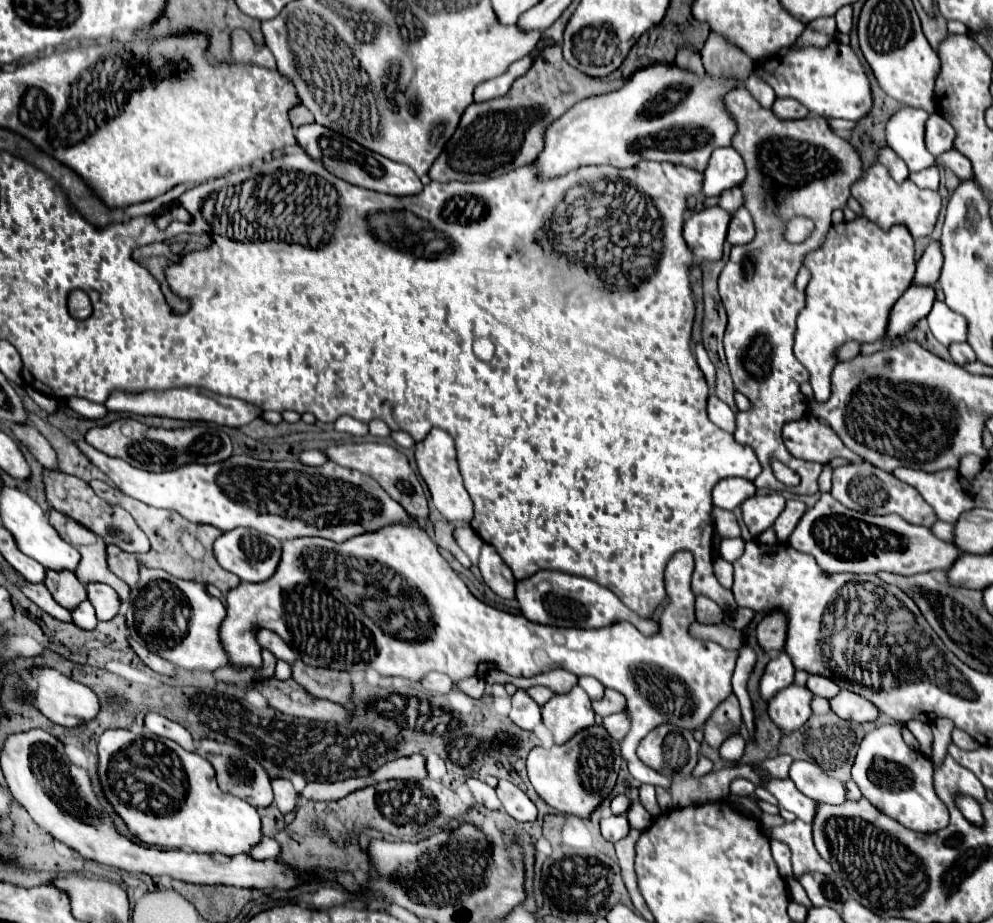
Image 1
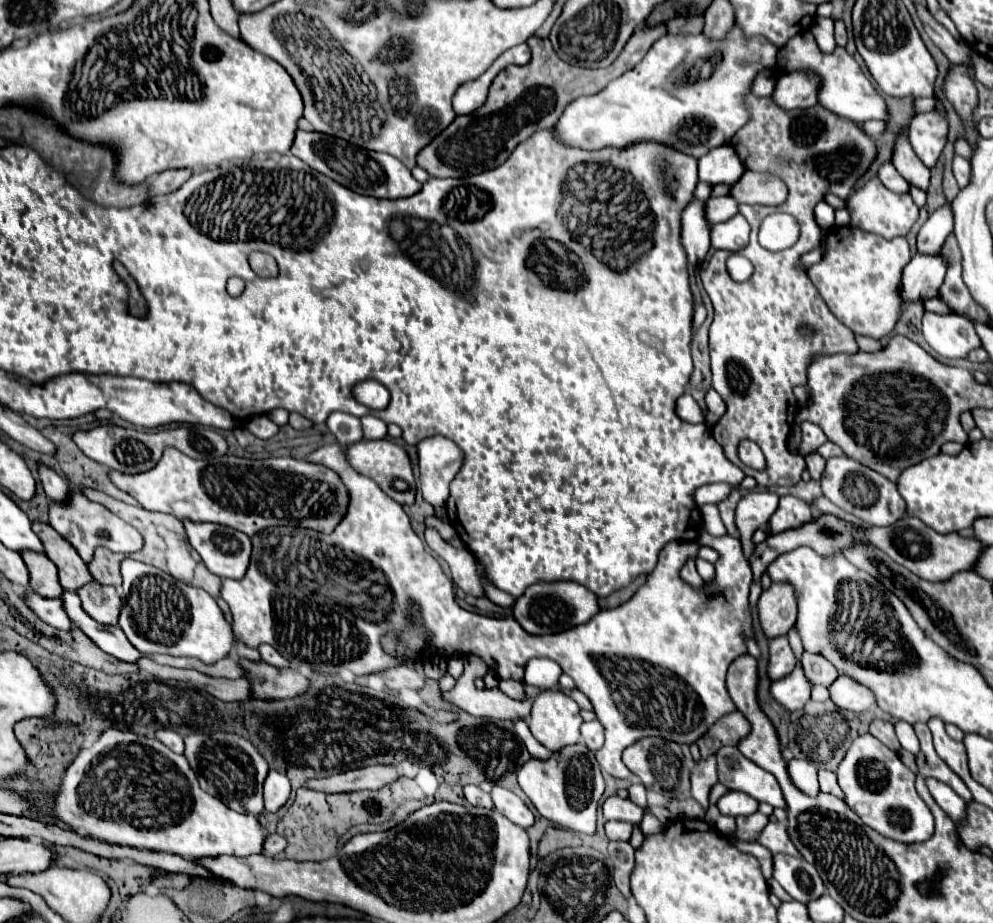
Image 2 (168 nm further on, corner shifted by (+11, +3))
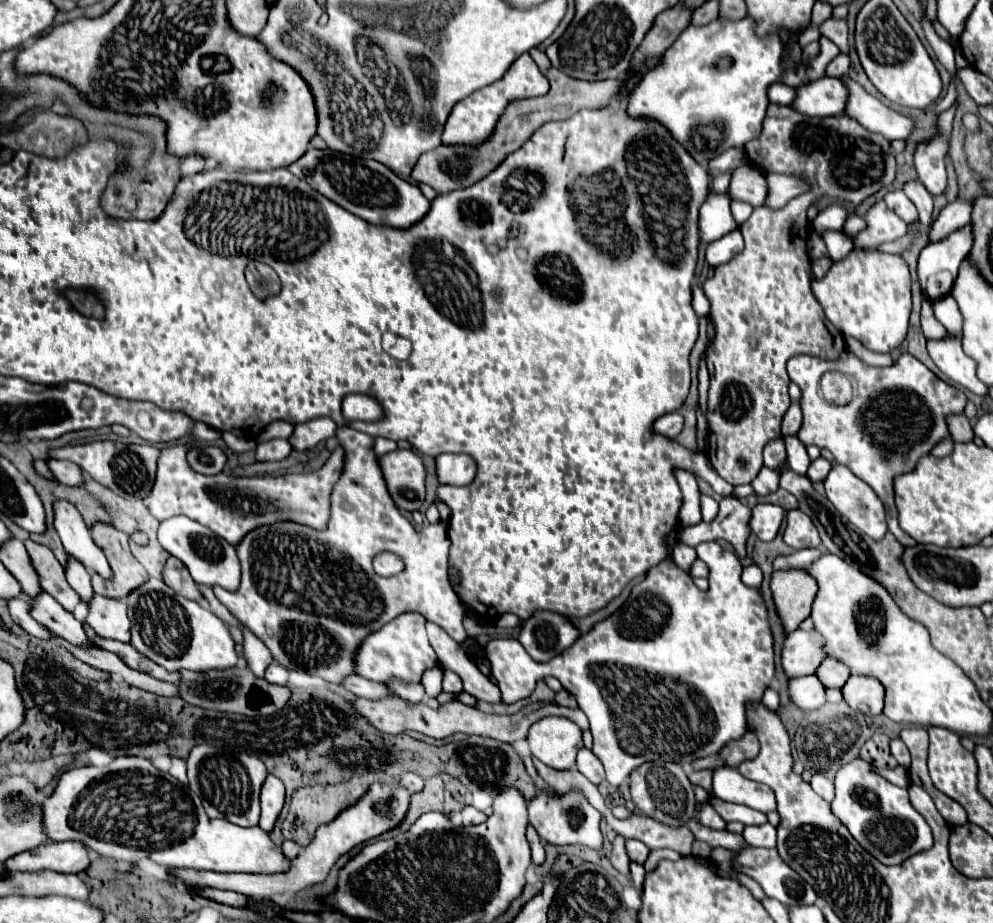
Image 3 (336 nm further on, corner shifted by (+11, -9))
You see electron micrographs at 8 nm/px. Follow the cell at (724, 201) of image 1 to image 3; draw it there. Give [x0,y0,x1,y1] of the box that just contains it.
[764,175,808,209]

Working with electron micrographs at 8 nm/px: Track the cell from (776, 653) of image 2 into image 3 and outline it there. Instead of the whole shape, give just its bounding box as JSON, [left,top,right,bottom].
[782,629,822,679]

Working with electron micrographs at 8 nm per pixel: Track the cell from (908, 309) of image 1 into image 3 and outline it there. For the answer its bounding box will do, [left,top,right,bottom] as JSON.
[918,225,972,299]

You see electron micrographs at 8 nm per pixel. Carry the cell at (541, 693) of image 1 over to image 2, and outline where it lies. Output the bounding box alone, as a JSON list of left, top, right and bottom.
[500,681,526,699]

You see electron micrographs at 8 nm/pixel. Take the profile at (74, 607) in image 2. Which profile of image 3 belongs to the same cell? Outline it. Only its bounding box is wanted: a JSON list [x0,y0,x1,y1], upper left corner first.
[32,593,94,647]

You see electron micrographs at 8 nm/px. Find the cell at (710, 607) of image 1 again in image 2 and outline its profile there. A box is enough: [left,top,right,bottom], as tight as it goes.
[680,559,704,587]

